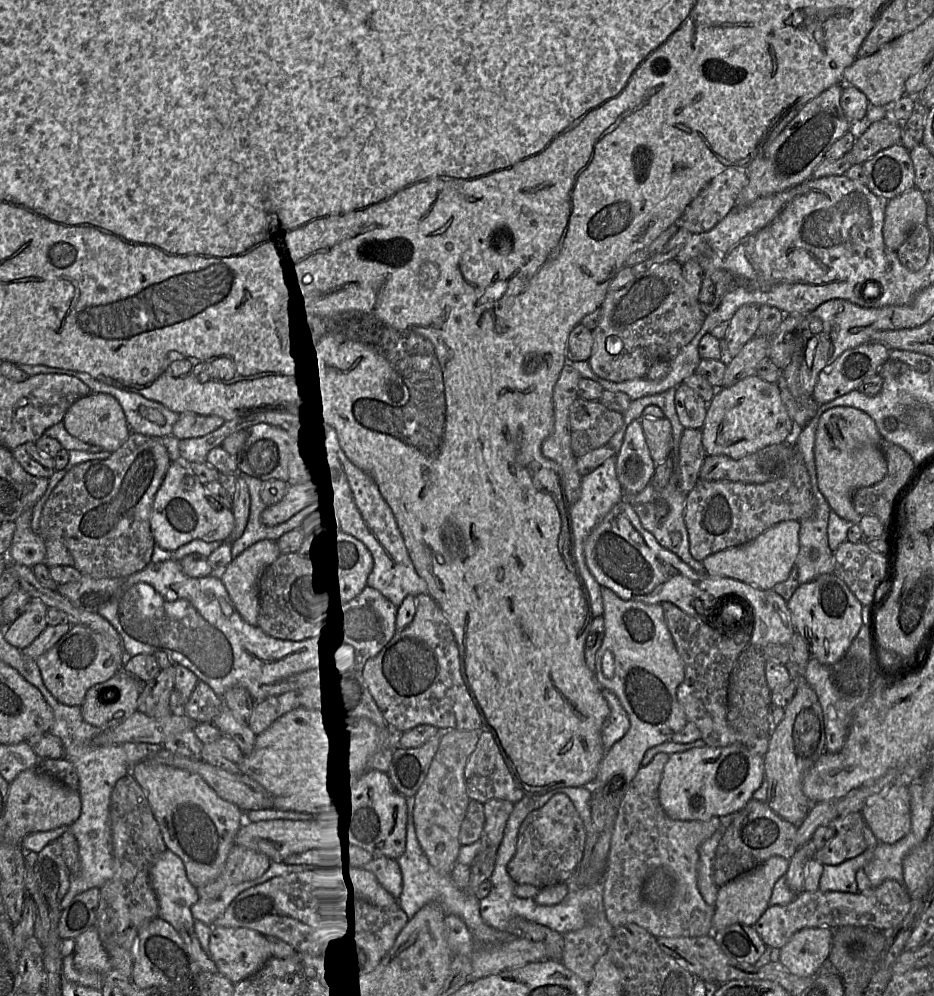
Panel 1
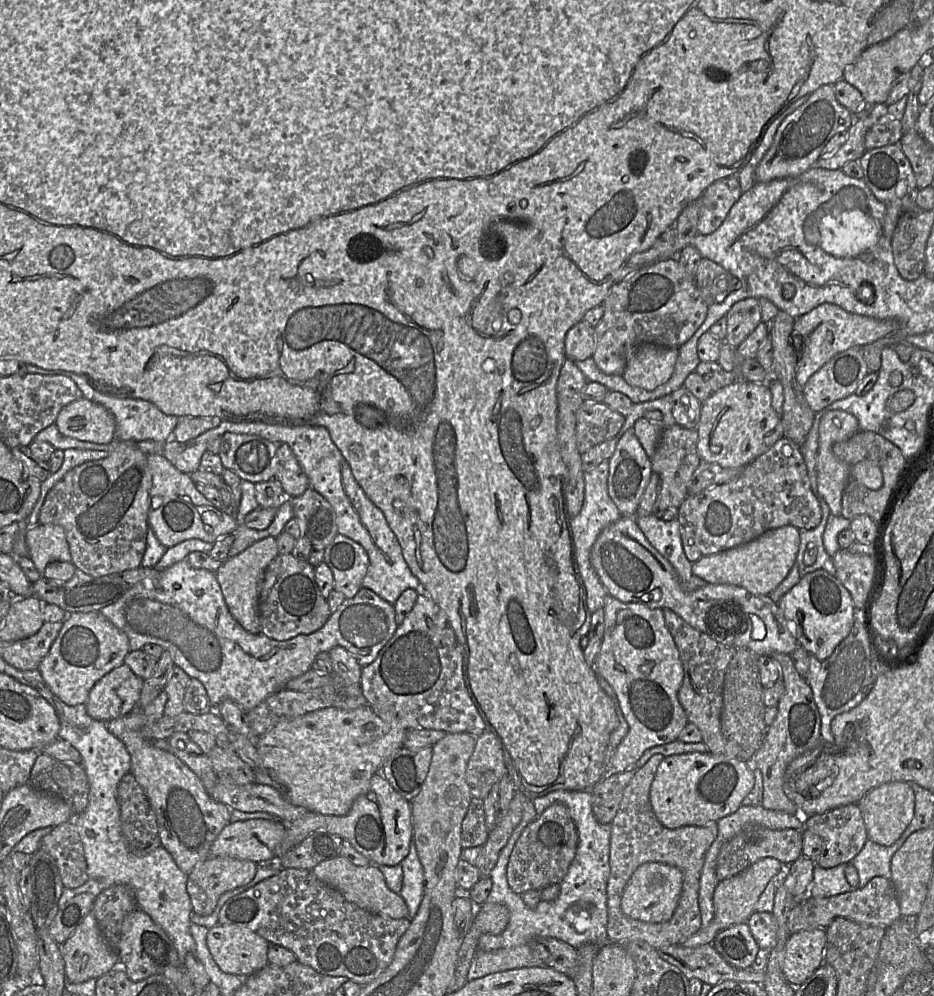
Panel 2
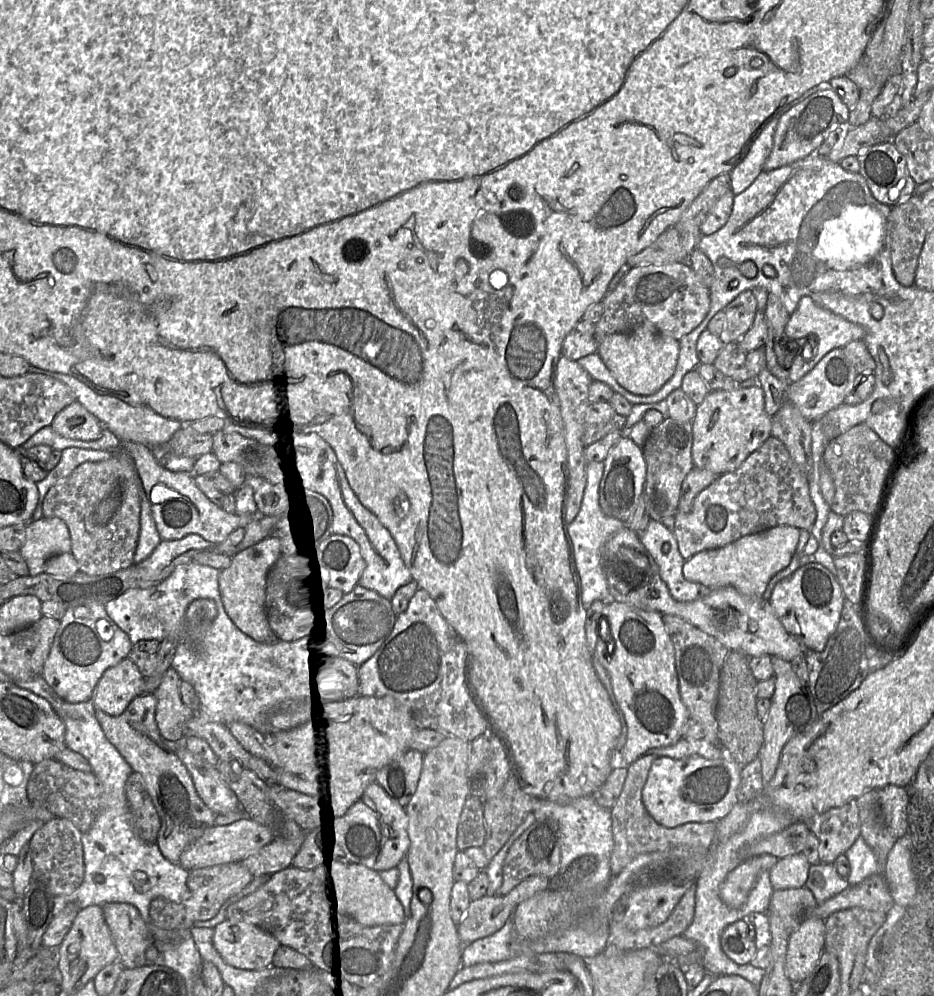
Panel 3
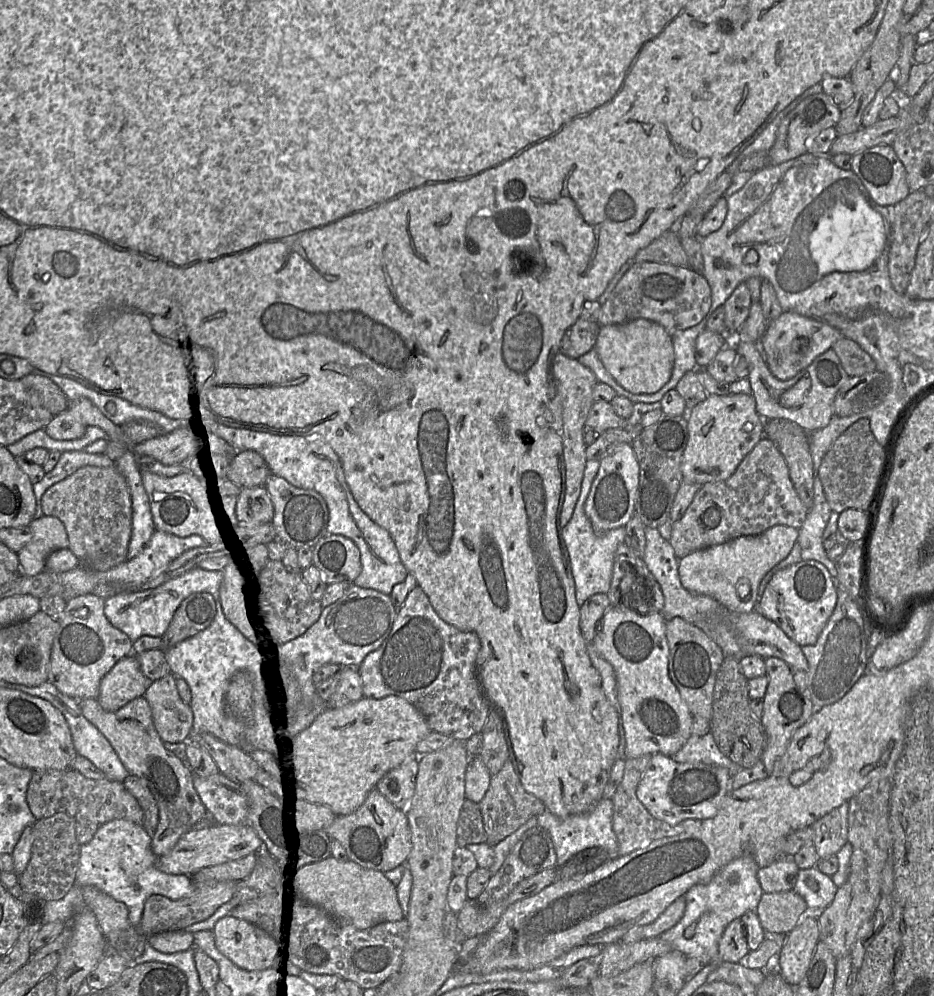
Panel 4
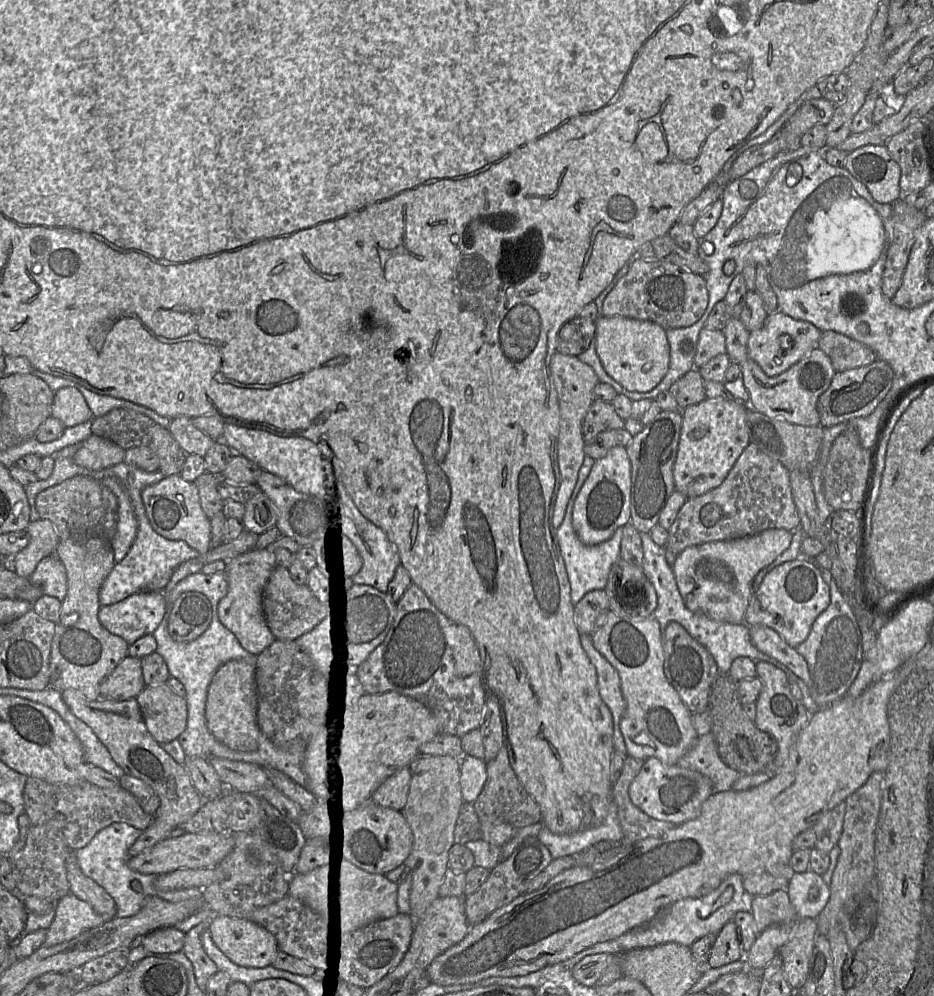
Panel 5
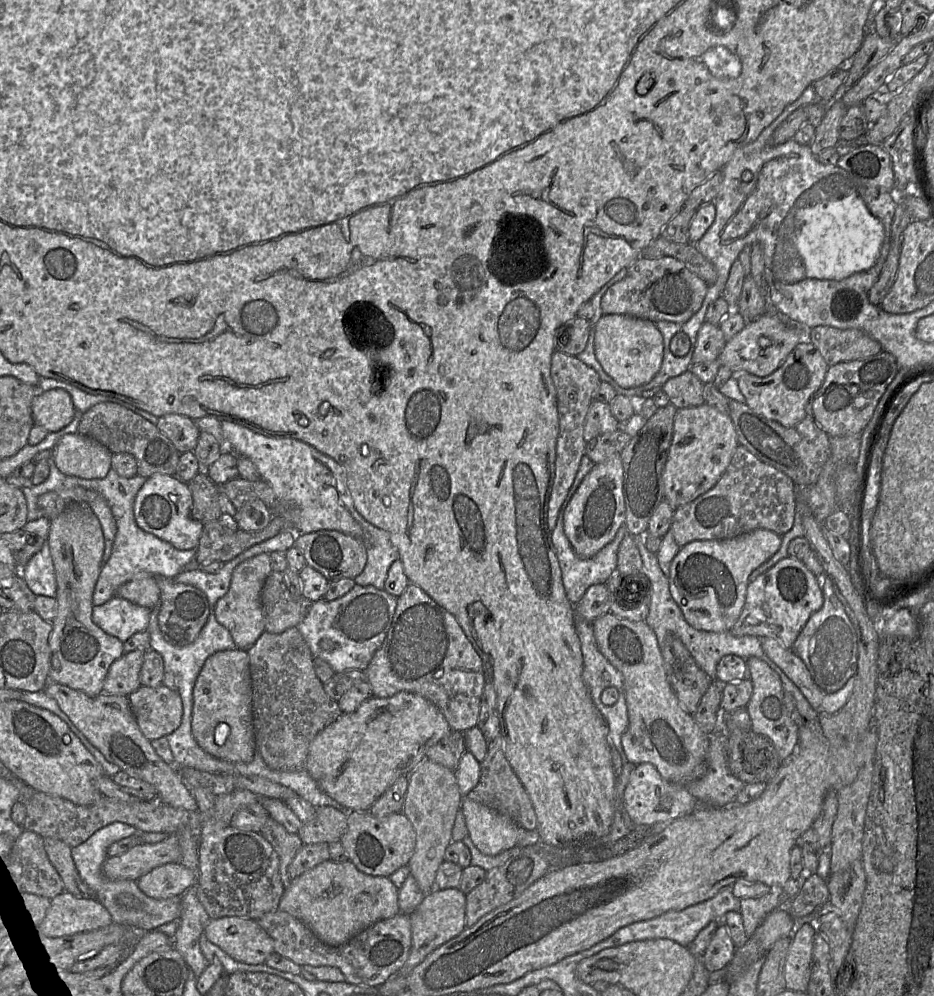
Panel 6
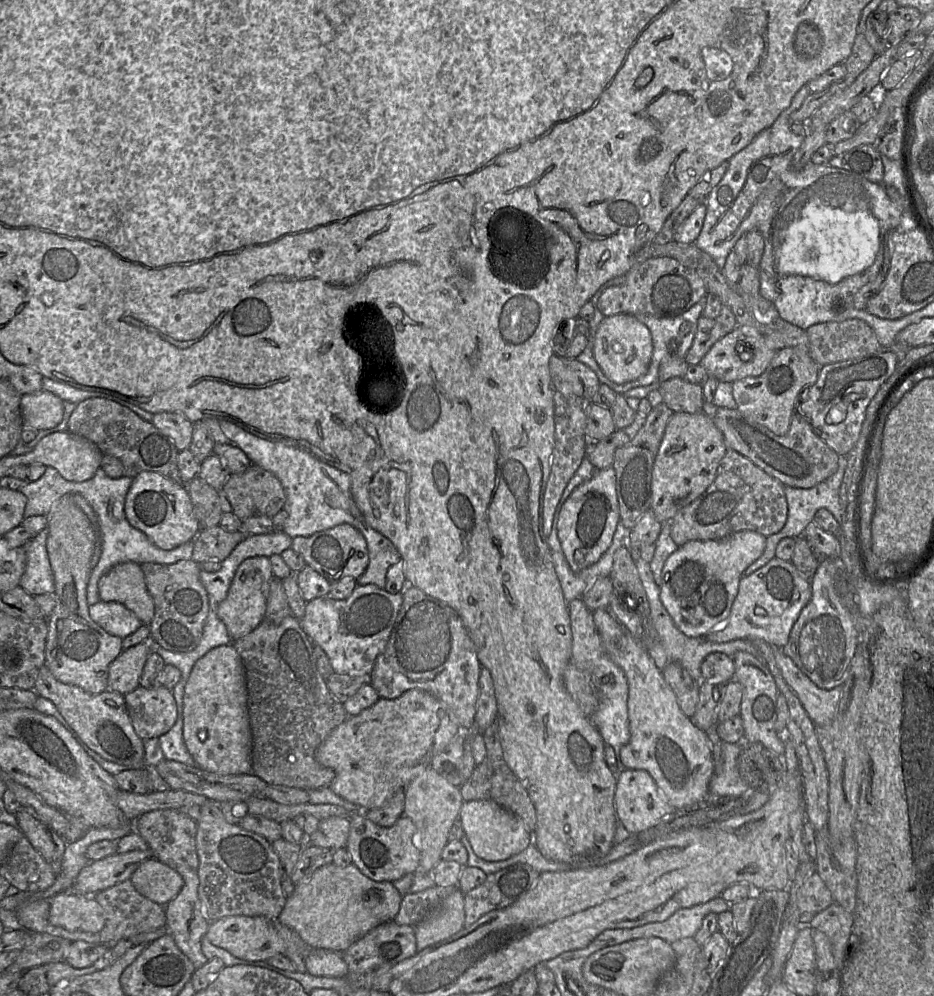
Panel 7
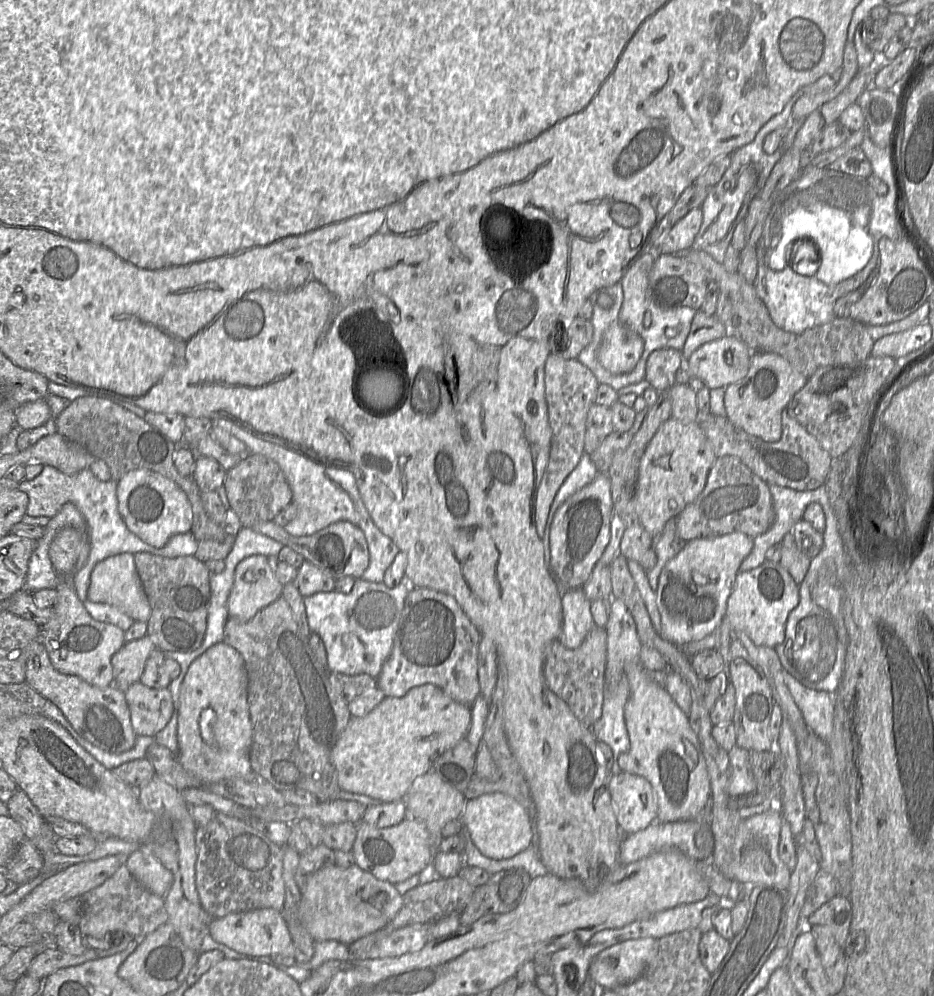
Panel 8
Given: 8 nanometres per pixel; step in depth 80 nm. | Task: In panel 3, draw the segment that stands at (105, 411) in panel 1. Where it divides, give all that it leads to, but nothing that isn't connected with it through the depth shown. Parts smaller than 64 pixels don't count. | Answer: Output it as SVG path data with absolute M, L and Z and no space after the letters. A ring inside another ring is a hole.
M76 400L61 410L50 426L65 438L82 441L99 439L104 428L99 419Z

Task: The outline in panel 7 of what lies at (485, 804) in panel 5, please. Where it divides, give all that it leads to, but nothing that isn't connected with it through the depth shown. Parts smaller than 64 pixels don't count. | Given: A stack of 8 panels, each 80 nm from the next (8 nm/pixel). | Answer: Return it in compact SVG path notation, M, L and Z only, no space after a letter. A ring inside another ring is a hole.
M497 720L483 732L483 737L486 745L486 757L476 765L471 777L460 787L464 801L492 800L522 819L527 829L534 833L536 810L528 791L504 759Z

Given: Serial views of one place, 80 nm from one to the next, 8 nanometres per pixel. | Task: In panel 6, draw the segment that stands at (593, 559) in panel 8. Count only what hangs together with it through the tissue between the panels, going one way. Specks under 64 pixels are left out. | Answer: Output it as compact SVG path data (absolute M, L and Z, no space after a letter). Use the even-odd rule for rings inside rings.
M614 454L604 462L595 464L583 478L563 514L564 533L574 552L583 559L588 559L610 543L618 529L625 524L625 501L623 493L623 465L619 454Z

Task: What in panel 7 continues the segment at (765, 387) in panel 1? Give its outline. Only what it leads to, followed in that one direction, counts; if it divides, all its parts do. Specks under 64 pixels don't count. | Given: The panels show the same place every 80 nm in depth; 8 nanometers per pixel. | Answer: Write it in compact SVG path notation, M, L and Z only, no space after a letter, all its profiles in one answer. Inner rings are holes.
M673 413L653 465L650 510L655 518L669 522L681 508L701 496L714 481L727 450L723 434L706 414Z

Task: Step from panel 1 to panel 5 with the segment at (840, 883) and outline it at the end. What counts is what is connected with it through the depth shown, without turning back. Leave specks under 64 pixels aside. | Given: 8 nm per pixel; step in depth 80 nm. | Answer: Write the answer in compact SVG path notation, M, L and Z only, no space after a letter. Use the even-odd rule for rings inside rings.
M812 870L795 873L788 883L786 892L796 911L798 920L817 919L829 901L831 890L822 876Z

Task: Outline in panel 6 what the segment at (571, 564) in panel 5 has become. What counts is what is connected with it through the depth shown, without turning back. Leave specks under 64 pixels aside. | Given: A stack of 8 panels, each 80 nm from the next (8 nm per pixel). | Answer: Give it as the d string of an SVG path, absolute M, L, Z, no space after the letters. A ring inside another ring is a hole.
M584 454L581 459L578 471L574 478L574 481L565 497L565 500L560 508L559 516L557 519L557 523L555 528L551 531L551 542L555 549L557 559L559 562L559 566L562 573L562 582L565 589L565 594L570 603L573 605L577 604L580 599L585 594L586 590L594 585L594 584L602 584L606 583L611 576L612 572L616 569L617 566L617 552L619 545L623 538L628 534L627 528L621 526L614 539L605 545L599 552L597 552L594 556L588 559L580 558L573 550L569 540L565 536L564 527L563 527L563 514L564 511L576 492L578 486L580 485L583 478L590 472L590 470L594 467L594 463Z

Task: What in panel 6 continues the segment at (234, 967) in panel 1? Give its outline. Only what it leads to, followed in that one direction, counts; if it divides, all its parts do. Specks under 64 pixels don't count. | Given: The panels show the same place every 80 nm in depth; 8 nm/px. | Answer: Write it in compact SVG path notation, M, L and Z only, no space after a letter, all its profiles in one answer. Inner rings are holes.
M210 919L204 934L211 943L245 964L263 964L275 952L274 941L254 919Z

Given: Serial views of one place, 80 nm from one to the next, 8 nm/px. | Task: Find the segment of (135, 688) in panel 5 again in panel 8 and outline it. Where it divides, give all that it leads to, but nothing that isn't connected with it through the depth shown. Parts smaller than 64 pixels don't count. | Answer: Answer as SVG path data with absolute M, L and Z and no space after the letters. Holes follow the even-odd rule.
M148 635L127 642L111 660L114 681L122 691L139 682L150 654L156 649Z

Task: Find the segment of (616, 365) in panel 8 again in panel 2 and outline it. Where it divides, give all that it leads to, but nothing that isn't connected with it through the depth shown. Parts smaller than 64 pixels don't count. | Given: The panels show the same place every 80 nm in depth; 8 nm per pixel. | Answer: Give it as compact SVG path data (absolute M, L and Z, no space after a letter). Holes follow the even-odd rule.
M646 343L635 347L622 373L631 386L652 391L665 384L673 374L678 348Z

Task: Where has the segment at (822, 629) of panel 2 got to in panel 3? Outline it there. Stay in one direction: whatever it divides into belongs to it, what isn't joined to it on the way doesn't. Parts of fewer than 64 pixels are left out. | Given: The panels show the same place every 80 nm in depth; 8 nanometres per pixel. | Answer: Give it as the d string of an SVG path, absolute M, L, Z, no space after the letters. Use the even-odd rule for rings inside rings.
M809 563L778 582L768 603L786 632L805 650L821 652L840 620L845 595L836 577L824 566Z

